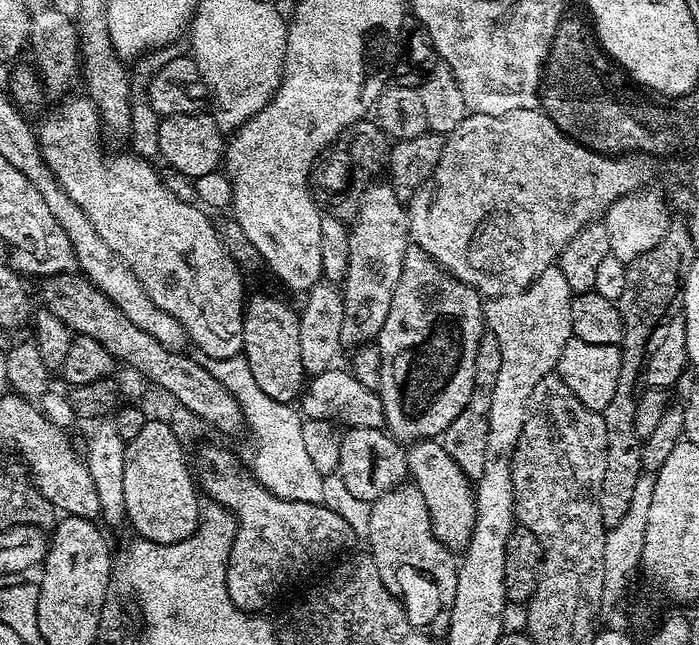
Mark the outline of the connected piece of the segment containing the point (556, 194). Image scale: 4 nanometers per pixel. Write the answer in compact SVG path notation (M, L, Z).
M539 107L534 110L514 110L505 116L473 112L465 116L462 123L453 132L447 133L441 160L432 174L432 179L426 186L418 189L410 201L408 230L411 243L417 248L426 250L426 254L430 254L430 258L439 262L451 276L476 289L481 297L495 298L505 290L529 288L532 281L538 279L547 268L553 267L559 261L562 250L587 224L599 221L615 200L622 198L628 192L635 192L641 187L640 168L632 160L635 159L601 156L599 152L583 148L581 144L560 132L558 126L554 126L552 119Z

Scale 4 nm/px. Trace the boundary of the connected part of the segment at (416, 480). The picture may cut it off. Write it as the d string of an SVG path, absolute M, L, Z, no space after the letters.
M435 439L415 441L407 449L407 468L413 485L416 485L424 496L431 526L438 541L453 552L463 551L472 540L476 521L476 494L473 483L450 454L446 453L443 443Z

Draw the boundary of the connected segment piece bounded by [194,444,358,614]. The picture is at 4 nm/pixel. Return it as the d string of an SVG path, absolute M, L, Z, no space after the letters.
M208 444L200 453L194 456L194 479L199 491L213 504L220 504L228 509L236 518L236 537L230 550L228 569L226 570L226 590L230 602L243 612L260 614L264 607L283 590L287 584L295 582L299 576L307 574L311 568L319 566L323 560L331 558L335 552L344 552L352 543L357 543L358 537L349 523L323 504L310 502L284 501L275 497L268 489L263 488L259 481L232 452L219 448L216 444Z

